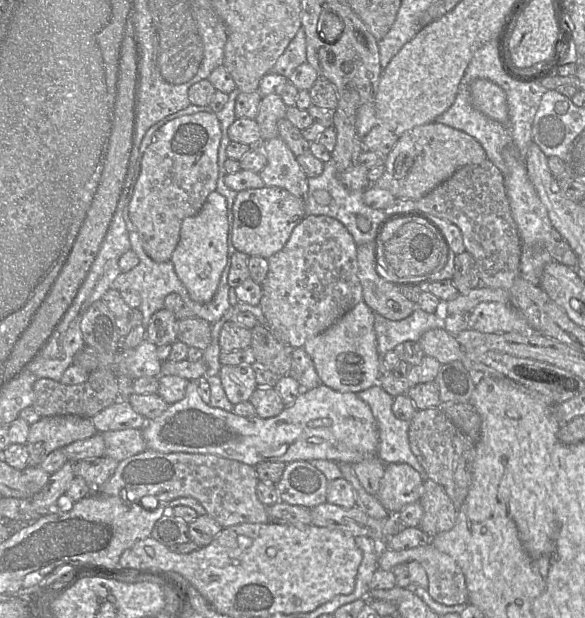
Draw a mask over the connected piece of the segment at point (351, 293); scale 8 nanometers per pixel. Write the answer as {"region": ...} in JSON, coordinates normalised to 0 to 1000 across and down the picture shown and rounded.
{"region":[[[523,348],[501,371],[491,393],[458,417],[458,442],[446,460],[443,490],[460,536],[484,558],[518,563],[521,553],[559,534],[609,492],[621,487],[612,448],[610,395],[590,366],[573,353],[554,348]]]}

